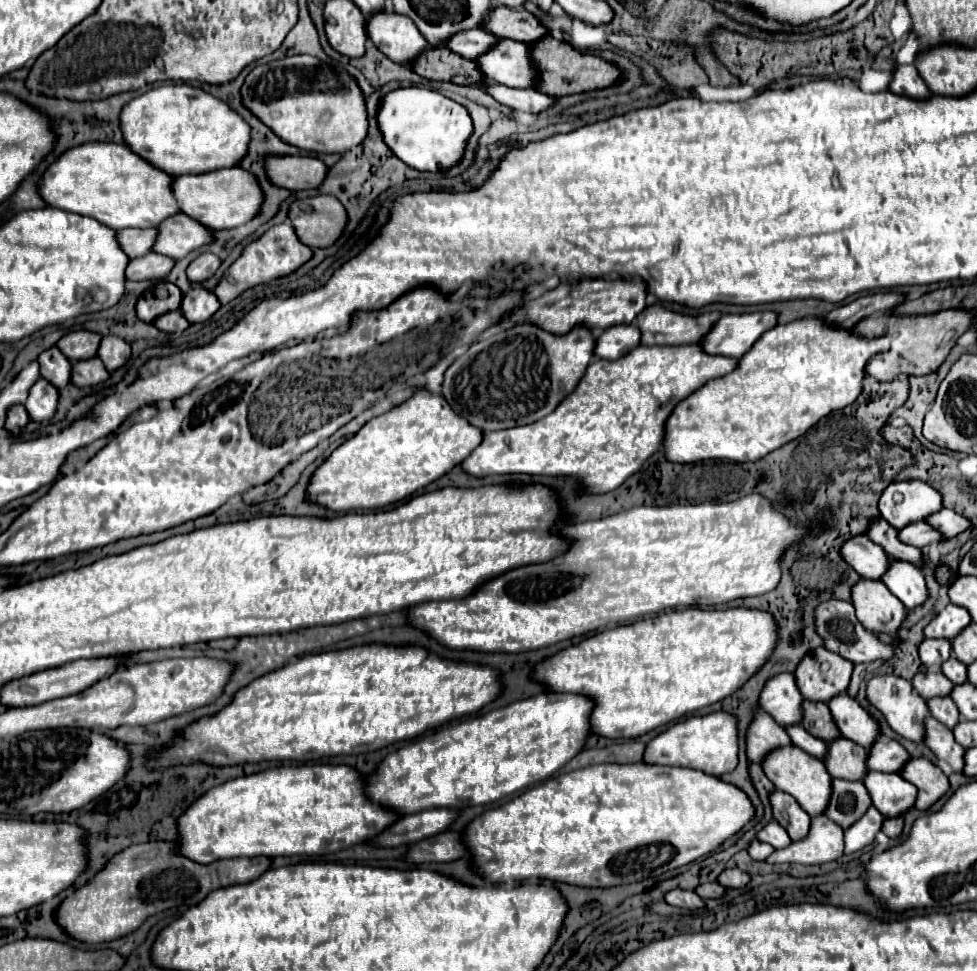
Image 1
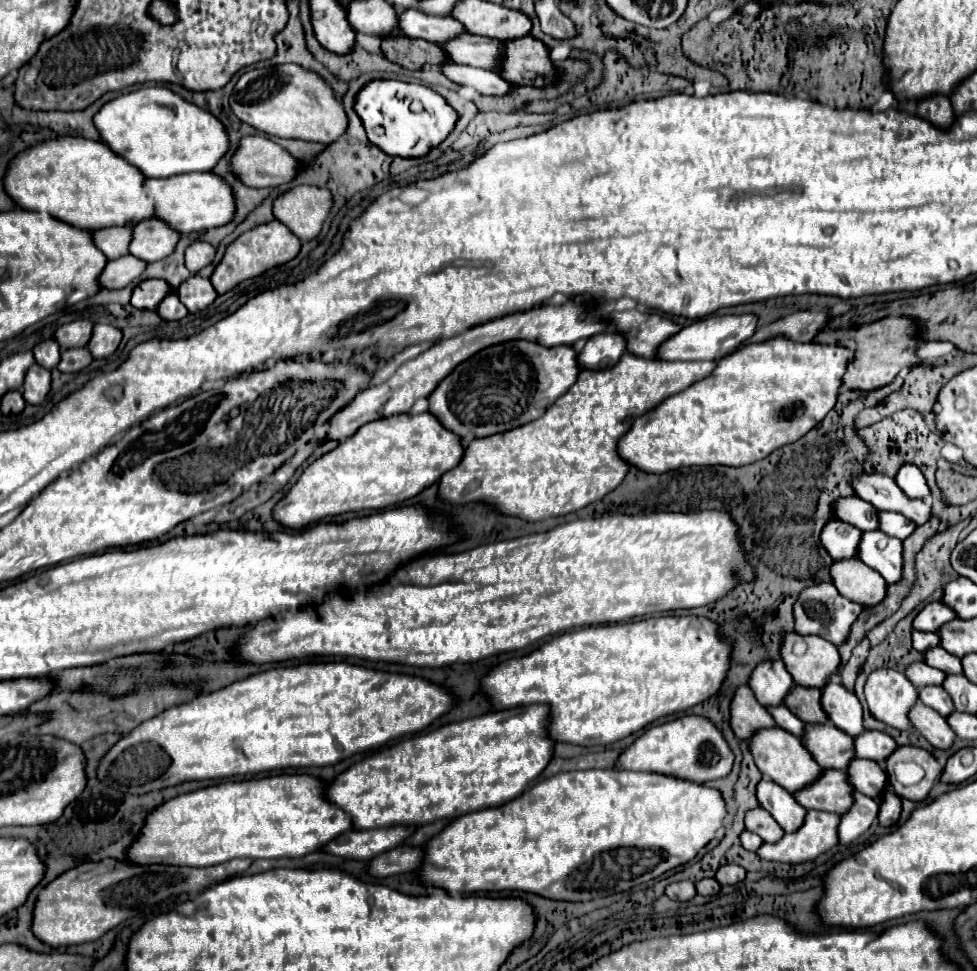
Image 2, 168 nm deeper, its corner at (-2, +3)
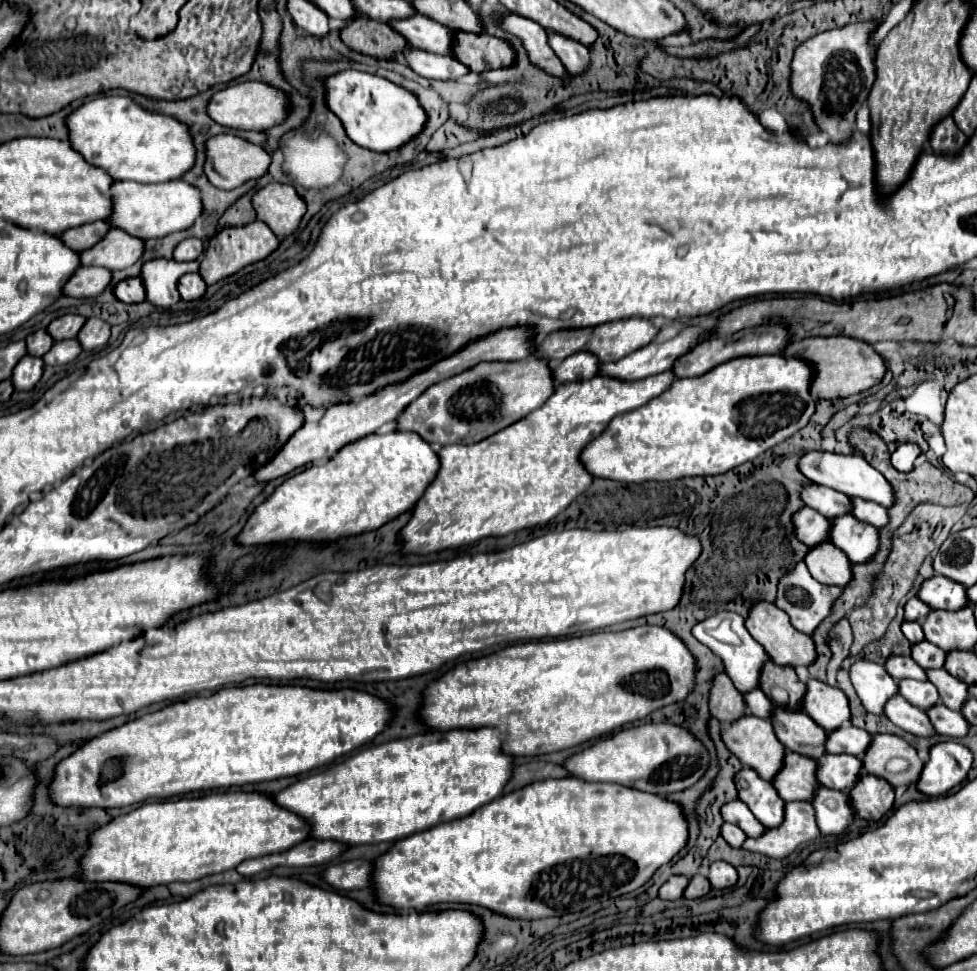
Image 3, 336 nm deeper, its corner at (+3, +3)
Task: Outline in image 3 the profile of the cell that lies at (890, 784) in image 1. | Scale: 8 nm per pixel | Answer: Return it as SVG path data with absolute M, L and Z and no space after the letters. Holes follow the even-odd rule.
M827 755L819 761L819 783L837 791L851 791L861 775L863 761L853 755Z

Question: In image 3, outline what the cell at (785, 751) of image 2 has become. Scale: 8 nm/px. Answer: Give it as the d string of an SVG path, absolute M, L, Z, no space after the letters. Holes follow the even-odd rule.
M747 715L731 723L721 737L743 765L755 769L765 781L771 783L783 769L785 747L777 739L769 721L759 721L755 715Z

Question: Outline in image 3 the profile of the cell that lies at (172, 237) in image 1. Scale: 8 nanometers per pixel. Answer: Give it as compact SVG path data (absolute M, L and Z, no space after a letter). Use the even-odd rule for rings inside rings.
M111 229L99 245L81 253L81 265L97 265L115 269L127 269L141 259L145 251L145 241L125 233L123 229Z

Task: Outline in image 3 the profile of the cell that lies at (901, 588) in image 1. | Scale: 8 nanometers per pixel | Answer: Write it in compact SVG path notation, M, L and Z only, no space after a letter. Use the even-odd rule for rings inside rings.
M837 517L831 521L831 543L843 549L853 563L869 563L879 551L879 531L855 517Z

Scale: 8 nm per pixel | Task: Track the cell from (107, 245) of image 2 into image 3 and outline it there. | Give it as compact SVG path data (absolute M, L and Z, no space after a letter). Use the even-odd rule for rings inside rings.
M95 221L95 223L87 223L75 229L67 229L61 239L65 241L65 245L69 245L75 251L85 251L91 249L93 245L97 245L109 231L109 223L107 221Z

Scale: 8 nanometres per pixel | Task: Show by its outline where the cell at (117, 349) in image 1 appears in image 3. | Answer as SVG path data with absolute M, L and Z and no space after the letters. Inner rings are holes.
M87 319L87 323L83 325L83 329L79 331L79 343L83 345L85 351L93 351L97 347L103 347L111 337L111 325L101 321L101 319Z

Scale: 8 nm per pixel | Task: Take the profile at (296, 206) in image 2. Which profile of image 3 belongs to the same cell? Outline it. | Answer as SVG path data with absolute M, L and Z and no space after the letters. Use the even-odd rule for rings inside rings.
M271 183L257 191L253 195L253 207L257 219L265 221L279 239L293 235L307 211L307 203L295 187L283 183Z

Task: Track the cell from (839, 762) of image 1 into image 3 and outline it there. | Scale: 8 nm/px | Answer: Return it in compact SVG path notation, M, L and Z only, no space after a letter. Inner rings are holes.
M775 709L775 717L771 717L773 729L779 741L793 753L819 759L825 755L827 733L807 713L783 713L783 709Z

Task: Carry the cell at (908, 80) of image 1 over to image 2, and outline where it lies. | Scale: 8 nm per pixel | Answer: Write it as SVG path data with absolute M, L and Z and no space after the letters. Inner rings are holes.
M934 95L934 97L918 101L916 103L916 115L928 117L928 121L938 125L938 129L946 129L948 125L952 125L952 121L956 117L948 97L944 97L944 95Z

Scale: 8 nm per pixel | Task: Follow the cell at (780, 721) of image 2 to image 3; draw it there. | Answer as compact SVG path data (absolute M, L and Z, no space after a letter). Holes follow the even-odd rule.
M757 689L755 693L745 695L745 701L747 701L747 707L749 707L751 715L757 715L761 719L771 719L773 705L771 705L771 699L761 689Z

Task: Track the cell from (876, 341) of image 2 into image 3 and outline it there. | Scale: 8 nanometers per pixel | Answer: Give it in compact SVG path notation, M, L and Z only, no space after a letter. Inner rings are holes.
M845 335L807 337L801 341L793 341L791 345L787 345L783 355L803 357L811 361L815 369L819 369L819 377L815 379L815 385L811 385L811 393L819 399L839 399L839 397L855 395L859 391L867 391L873 385L881 383L887 371L885 359L869 343Z

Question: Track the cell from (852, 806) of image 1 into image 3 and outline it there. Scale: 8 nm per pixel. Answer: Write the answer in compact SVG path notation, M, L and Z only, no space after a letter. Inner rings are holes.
M787 751L787 765L783 765L783 773L775 777L773 785L779 793L779 797L789 801L813 801L815 791L821 787L817 781L817 761L811 761L809 757L799 757L799 753Z

